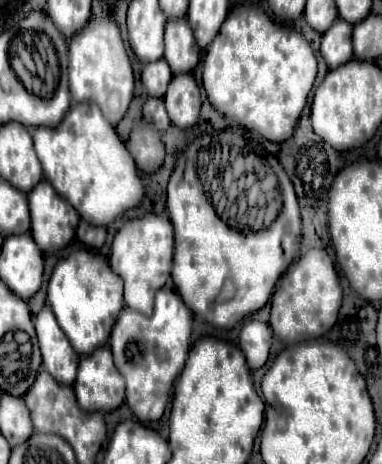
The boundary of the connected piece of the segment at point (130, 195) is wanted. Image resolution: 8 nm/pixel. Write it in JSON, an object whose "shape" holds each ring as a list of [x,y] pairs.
{"shape":[[[77,103],[57,127],[35,127],[33,143],[45,179],[55,185],[55,191],[67,199],[85,221],[109,225],[123,211],[141,203],[143,183],[135,161],[97,105]]]}

